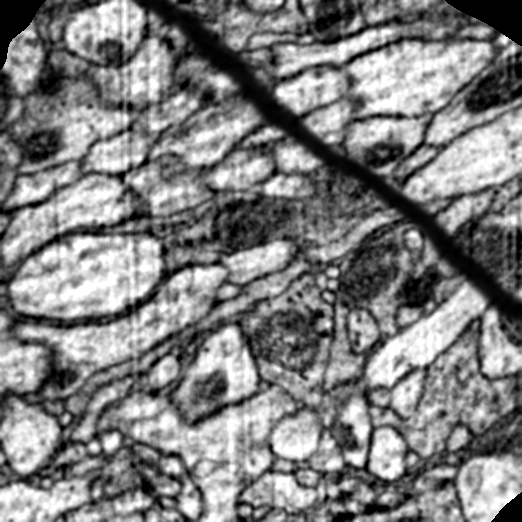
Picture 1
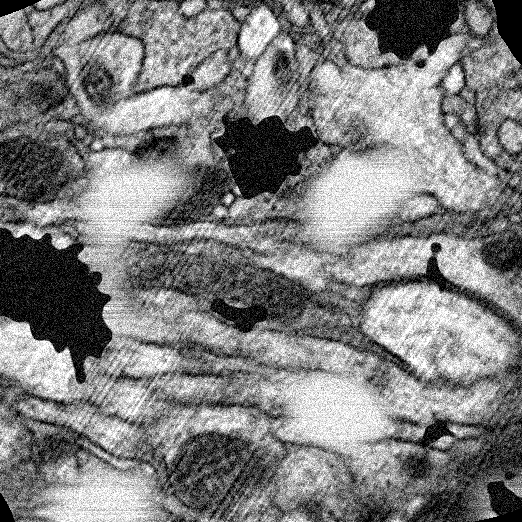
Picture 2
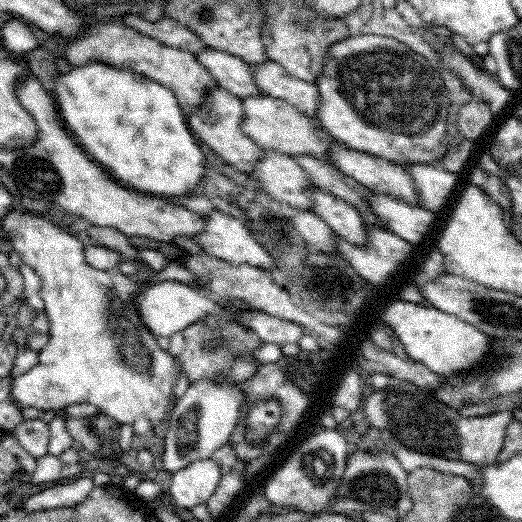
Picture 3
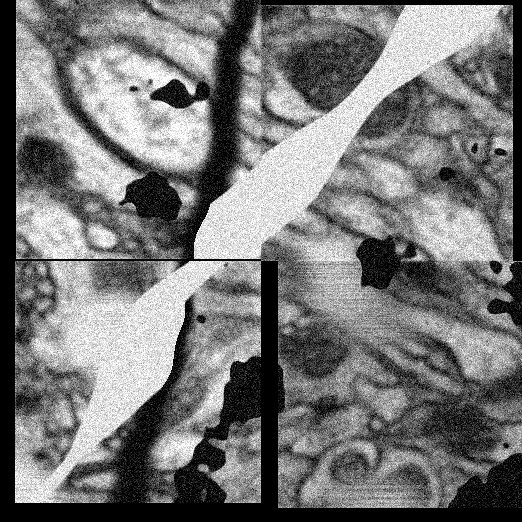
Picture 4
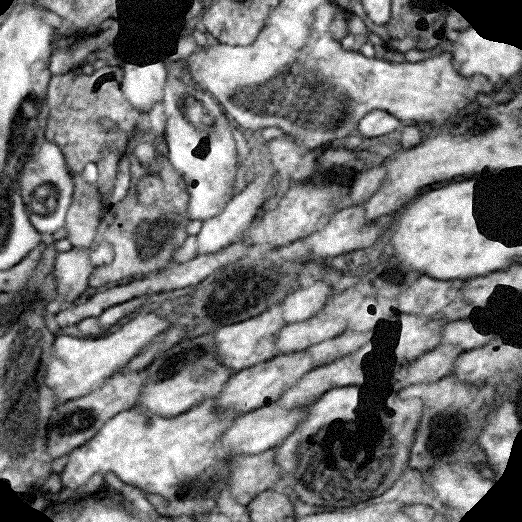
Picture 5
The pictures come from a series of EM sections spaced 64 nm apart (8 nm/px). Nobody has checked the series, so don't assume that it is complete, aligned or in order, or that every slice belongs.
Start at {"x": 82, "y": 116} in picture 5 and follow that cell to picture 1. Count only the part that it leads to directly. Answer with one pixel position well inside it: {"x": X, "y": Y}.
{"x": 455, "y": 391}

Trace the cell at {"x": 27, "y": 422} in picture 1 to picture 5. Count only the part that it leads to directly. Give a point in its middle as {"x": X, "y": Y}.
{"x": 491, "y": 46}

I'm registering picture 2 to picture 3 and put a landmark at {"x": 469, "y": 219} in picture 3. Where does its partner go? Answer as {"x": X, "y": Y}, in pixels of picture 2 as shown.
{"x": 62, "y": 376}

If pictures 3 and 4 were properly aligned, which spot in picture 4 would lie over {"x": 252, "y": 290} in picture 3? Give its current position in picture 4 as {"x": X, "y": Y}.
{"x": 251, "y": 274}

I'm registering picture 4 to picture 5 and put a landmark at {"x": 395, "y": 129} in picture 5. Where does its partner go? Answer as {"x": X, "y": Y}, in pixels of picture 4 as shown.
{"x": 96, "y": 220}

